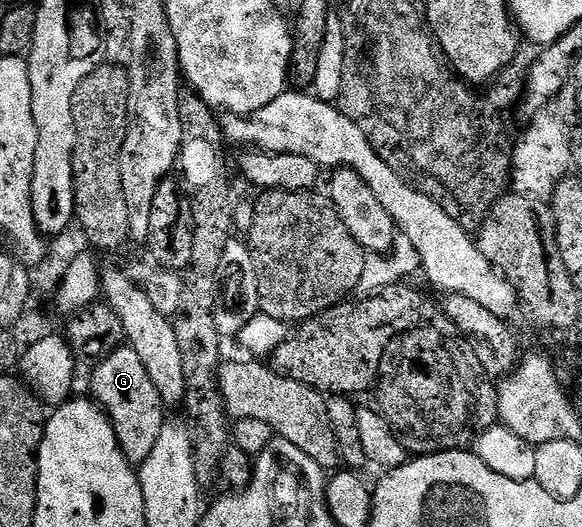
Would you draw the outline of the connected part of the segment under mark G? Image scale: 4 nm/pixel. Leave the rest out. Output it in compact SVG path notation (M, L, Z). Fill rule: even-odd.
M121 346L115 348L106 359L99 361L92 372L92 393L91 399L103 408L108 420L112 423L114 434L118 438L118 446L122 454L134 466L142 465L146 458L154 451L154 445L158 443L158 434L162 434L162 426L166 422L166 405L159 396L158 388L154 386L153 379L150 378L149 371L142 366L142 361L131 346Z

